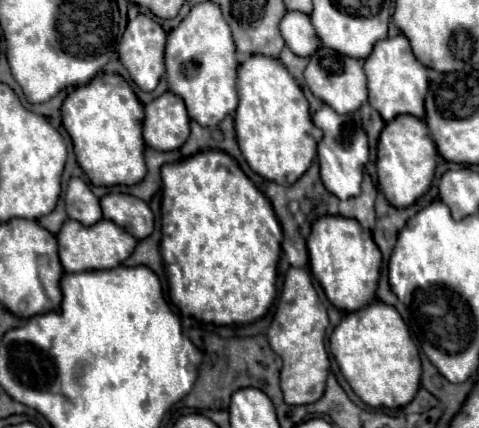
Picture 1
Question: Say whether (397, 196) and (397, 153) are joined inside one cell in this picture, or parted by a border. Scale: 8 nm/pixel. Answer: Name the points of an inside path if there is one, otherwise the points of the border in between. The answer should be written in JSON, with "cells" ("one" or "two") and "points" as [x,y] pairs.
{"cells":"one","points":[[399,175]]}

